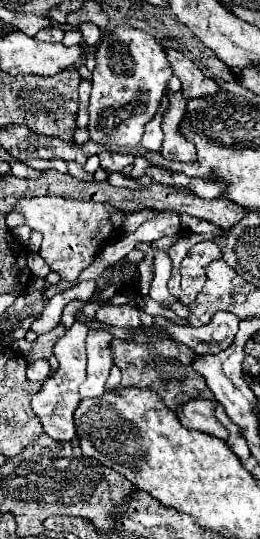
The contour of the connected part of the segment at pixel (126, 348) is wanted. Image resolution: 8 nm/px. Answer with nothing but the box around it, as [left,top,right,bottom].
[111,339,213,409]

